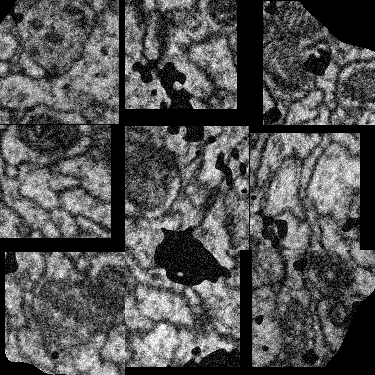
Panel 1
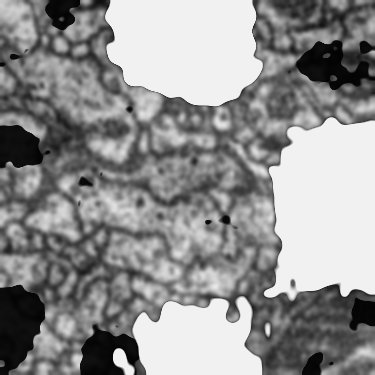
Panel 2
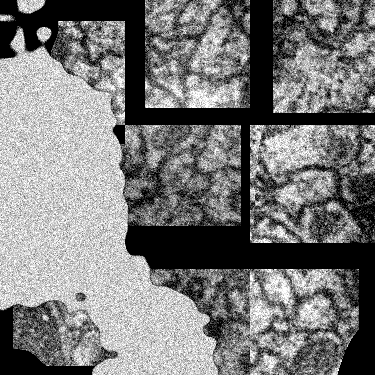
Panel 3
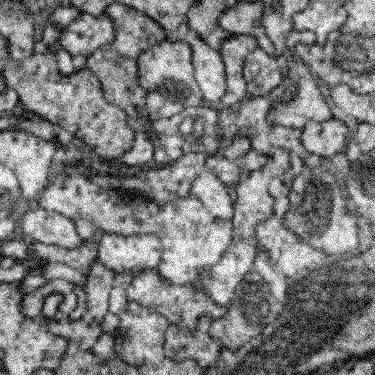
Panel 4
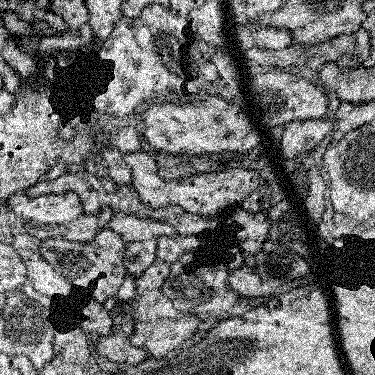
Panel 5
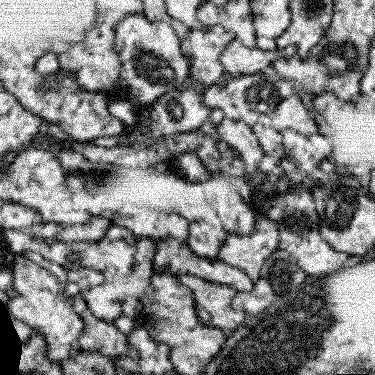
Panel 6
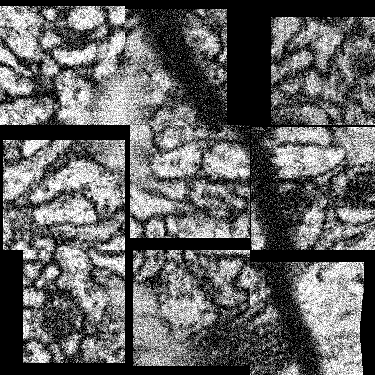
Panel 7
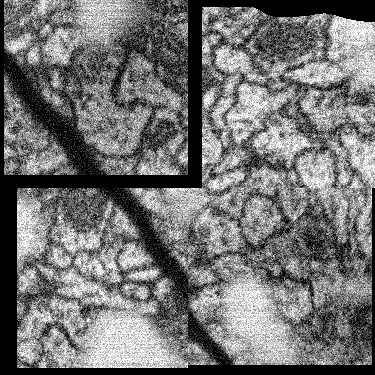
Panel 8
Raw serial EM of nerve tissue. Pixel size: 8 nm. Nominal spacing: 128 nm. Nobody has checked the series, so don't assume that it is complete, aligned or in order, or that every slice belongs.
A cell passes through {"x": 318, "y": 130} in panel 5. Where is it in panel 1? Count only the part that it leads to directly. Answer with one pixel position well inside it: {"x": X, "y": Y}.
{"x": 293, "y": 235}

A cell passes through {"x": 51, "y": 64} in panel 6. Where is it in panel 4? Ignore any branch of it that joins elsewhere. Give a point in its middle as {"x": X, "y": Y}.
{"x": 65, "y": 61}

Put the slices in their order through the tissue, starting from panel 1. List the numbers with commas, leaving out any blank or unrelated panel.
1, 8, 3, 2, 4, 6, 7, 5

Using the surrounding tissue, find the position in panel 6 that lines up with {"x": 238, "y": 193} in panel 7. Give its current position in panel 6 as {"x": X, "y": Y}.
{"x": 224, "y": 222}

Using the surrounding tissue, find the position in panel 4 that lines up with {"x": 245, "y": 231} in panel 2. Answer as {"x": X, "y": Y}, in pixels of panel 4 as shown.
{"x": 245, "y": 246}

